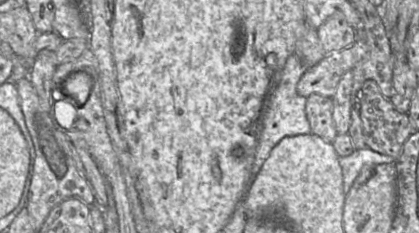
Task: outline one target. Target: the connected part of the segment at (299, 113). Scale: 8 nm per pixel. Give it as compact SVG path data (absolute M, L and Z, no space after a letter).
M295 53L290 55L282 70L279 82L268 96L265 110L259 125L258 144L254 156L249 184L258 174L263 163L270 155L270 152L281 139L287 136L311 133L310 124L305 113L306 98L297 93L297 84L299 79L307 69L307 66L299 56Z

